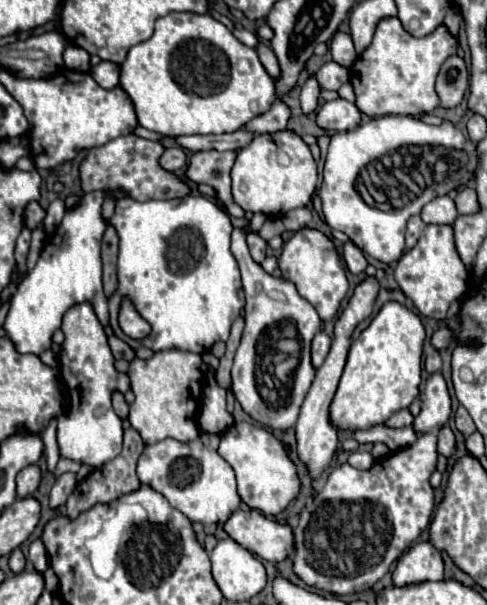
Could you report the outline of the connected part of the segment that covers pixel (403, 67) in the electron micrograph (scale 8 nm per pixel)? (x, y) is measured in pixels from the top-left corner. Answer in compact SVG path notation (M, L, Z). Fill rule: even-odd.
M398 17L382 19L376 27L370 47L358 55L350 69L350 83L356 93L356 107L368 117L384 115L412 115L420 117L432 113L440 101L434 89L436 75L446 61L458 49L458 39L442 23L434 33L426 37L414 37L406 33Z

